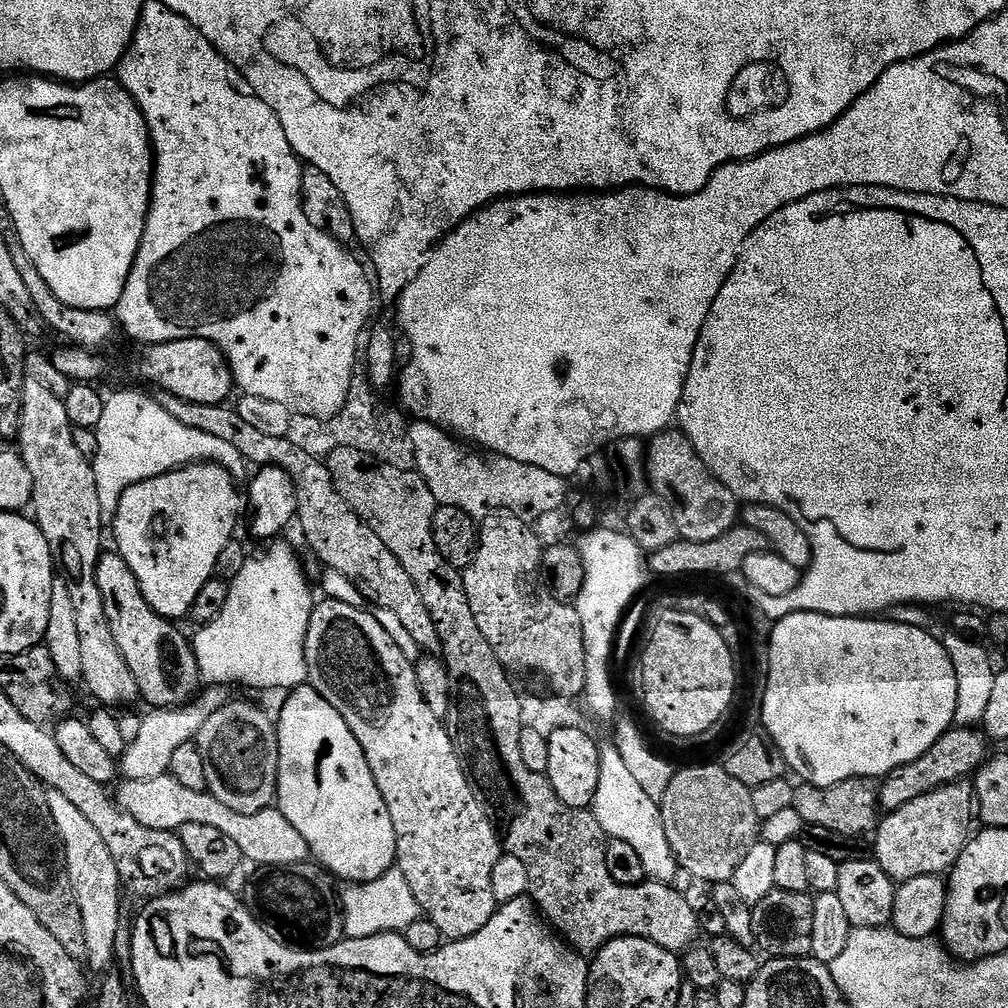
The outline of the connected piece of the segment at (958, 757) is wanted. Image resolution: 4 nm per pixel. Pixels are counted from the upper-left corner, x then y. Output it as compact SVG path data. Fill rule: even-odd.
M951 727L922 758L914 758L914 762L906 762L906 766L896 768L879 781L880 810L887 814L894 810L902 810L906 802L914 802L914 798L922 798L922 794L930 794L947 784L959 784L967 781L984 765L990 755L990 741L983 731L976 728Z

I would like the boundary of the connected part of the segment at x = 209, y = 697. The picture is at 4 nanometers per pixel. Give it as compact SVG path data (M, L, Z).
M210 686L204 691L206 691L204 694L202 692L197 695L187 705L178 708L151 709L147 715L143 715L136 742L127 745L118 764L119 773L124 780L145 781L169 773L168 768L174 751L178 750L179 746L191 743L201 732L206 719L229 703L230 695L228 696L229 691L225 687Z

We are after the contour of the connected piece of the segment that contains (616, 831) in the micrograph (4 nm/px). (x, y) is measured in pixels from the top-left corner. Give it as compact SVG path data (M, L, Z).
M605 743L600 750L598 762L598 794L594 794L594 802L590 809L596 817L598 826L602 826L605 837L626 842L638 854L642 866L646 870L649 881L658 884L672 884L675 881L678 865L674 850L670 850L670 842L666 838L666 826L662 826L662 814L658 801L650 798L642 786L630 775L622 754L618 754L615 743Z

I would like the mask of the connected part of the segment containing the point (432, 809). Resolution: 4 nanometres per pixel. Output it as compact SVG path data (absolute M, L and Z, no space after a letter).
M324 598L321 601L321 604L319 601L313 607L310 614L310 626L306 630L304 649L306 650L306 666L308 667L307 683L314 690L318 690L318 694L322 694L322 698L326 698L326 702L330 702L330 706L334 706L334 710L338 710L338 714L342 714L346 726L350 726L354 738L358 738L358 746L362 746L362 754L366 754L366 762L374 774L374 782L382 794L382 802L386 802L386 810L390 810L390 822L394 822L395 867L400 868L402 874L406 874L406 883L410 885L410 890L414 890L414 898L418 902L421 913L427 919L432 920L434 926L438 926L438 930L449 941L465 940L466 937L473 936L475 932L482 930L482 926L486 926L486 922L490 922L490 918L496 913L498 905L494 898L494 889L490 886L490 874L494 874L494 865L498 863L498 858L502 854L500 837L492 821L482 810L482 806L466 778L462 762L452 745L452 739L448 737L445 721L434 718L430 706L426 706L426 698L422 698L422 690L418 690L416 669L410 657L402 654L402 650L398 650L398 646L394 646L394 638L390 638L390 634L386 634L386 630L382 630L382 626L378 626L378 618L371 611L346 606L346 602L338 602L337 600Z

